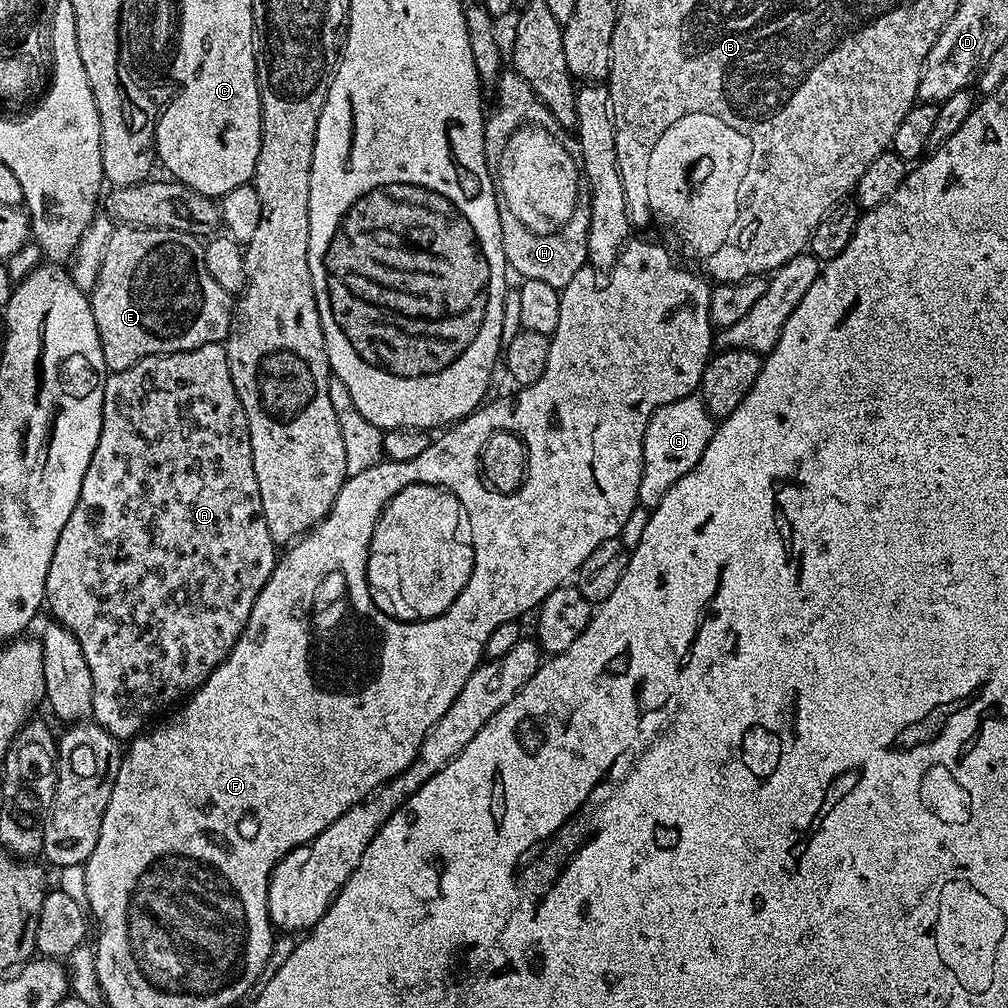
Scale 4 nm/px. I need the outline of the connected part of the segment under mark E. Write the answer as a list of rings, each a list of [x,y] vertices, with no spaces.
[[[120,224],[113,227],[110,234],[110,246],[106,246],[106,258],[102,258],[102,270],[98,270],[98,282],[90,293],[94,322],[97,323],[98,338],[101,339],[102,354],[109,373],[121,372],[134,366],[148,356],[168,356],[171,352],[189,352],[198,346],[219,344],[228,338],[228,328],[232,324],[234,300],[229,292],[222,290],[218,282],[214,282],[214,274],[204,261],[204,244],[193,233],[179,232],[173,228],[134,228],[130,224]]]

